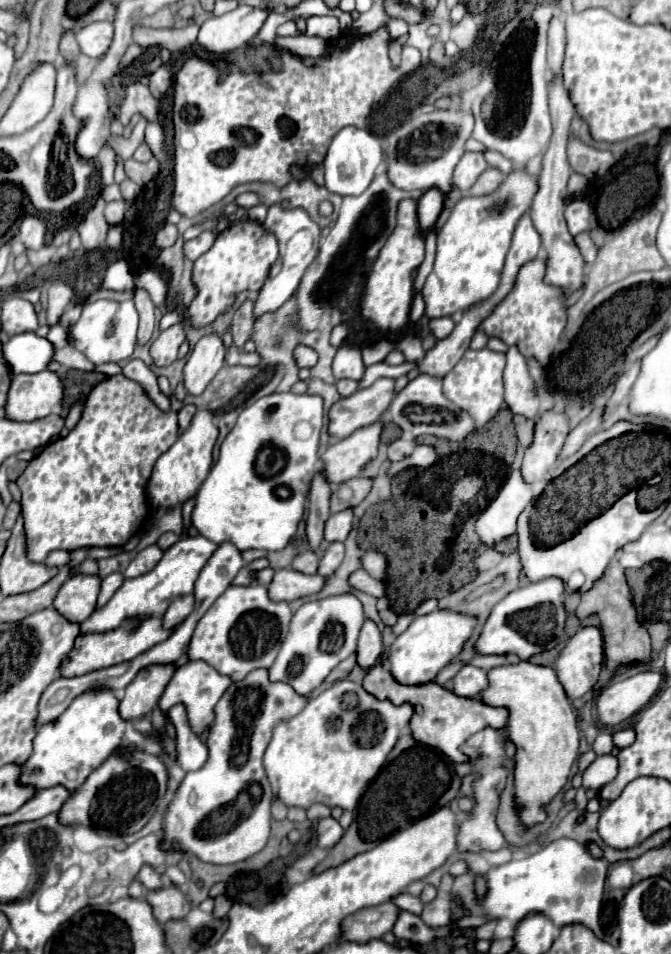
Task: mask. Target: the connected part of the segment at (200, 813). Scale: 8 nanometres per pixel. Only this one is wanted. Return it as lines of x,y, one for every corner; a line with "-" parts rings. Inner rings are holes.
252,671
248,679
234,683
216,705
216,719
212,723
212,733
208,737
208,761
198,771
186,773
182,783
178,785
166,813
162,825
162,851
184,851
196,855
200,861
216,863
216,865
230,865
244,861
258,851
264,849
268,835
270,835
270,803
272,803
272,789
266,779
262,767
262,755
272,739
274,725
280,721
288,721
298,715
306,705
306,697
296,695
292,687
286,683
270,683
266,671

